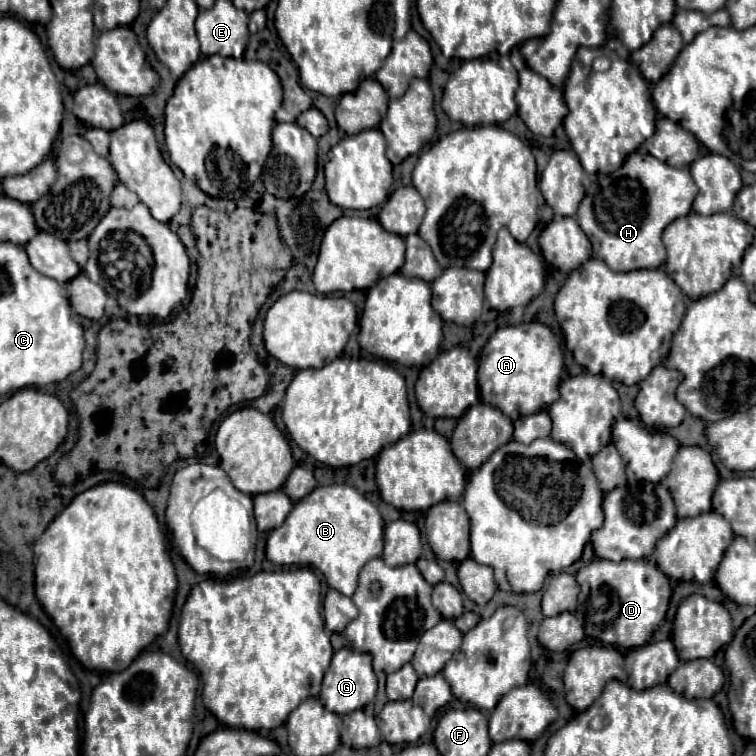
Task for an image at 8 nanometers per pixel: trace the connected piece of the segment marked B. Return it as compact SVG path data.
M329 484L329 486L317 486L311 494L307 494L303 500L299 500L287 520L271 530L267 538L267 558L273 564L297 564L297 566L309 566L319 570L323 576L327 576L327 584L335 590L339 590L345 596L353 596L359 582L361 568L373 560L379 558L383 550L383 518L373 502L369 502L357 488L351 484Z

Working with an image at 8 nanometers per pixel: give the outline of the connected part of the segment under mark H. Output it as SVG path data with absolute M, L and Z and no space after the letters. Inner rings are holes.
M633 152L619 170L621 196L609 200L609 208L587 206L587 200L579 206L579 224L593 244L593 252L615 268L615 272L629 272L631 268L659 268L665 262L665 248L661 232L671 220L685 216L691 210L695 198L695 182L689 170L671 168L655 160L649 152Z

